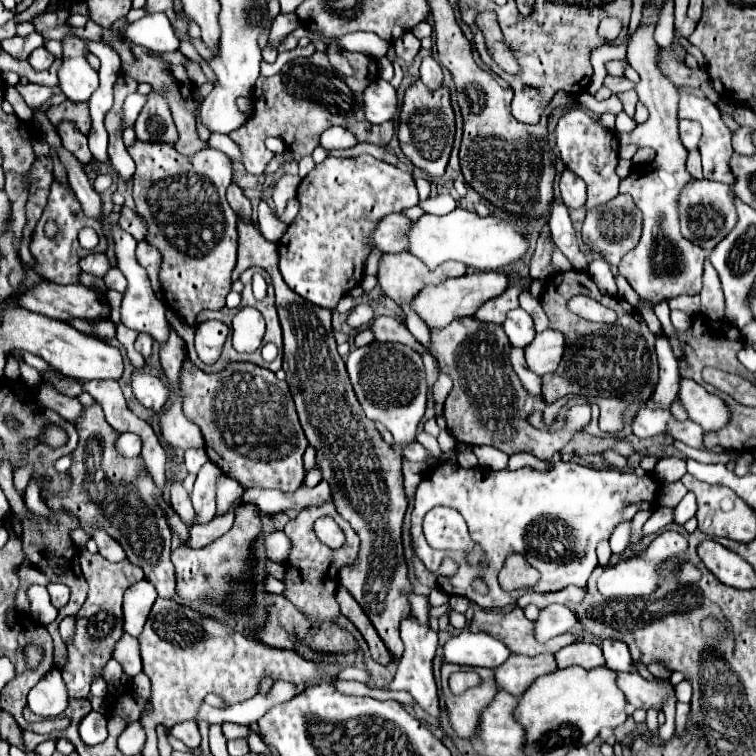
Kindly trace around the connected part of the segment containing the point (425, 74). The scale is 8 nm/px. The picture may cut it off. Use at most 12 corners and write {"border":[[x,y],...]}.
{"border":[[432,56],[420,64],[420,80],[430,90],[444,80],[442,68]]}

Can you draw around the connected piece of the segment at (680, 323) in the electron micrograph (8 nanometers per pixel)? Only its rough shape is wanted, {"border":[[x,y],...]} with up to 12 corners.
{"border":[[672,310],[670,318],[676,330],[690,326],[690,316],[680,310]]}

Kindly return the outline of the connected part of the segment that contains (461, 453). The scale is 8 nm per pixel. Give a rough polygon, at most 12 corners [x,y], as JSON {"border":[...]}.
{"border":[[472,448],[458,450],[460,466],[478,466]]}

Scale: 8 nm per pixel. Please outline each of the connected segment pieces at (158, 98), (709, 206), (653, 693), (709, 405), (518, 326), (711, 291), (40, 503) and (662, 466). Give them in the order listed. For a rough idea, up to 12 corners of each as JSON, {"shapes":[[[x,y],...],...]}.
{"shapes":[[[152,90],[134,124],[144,142],[176,142],[168,100]],[[692,180],[678,198],[682,236],[710,252],[736,224],[730,188]],[[616,672],[616,684],[630,706],[662,708],[672,688],[634,672]],[[680,378],[678,398],[704,432],[720,430],[726,404],[690,378]],[[514,308],[502,324],[512,346],[524,348],[534,338],[532,318]],[[704,263],[702,314],[724,318],[720,278]],[[30,479],[24,503],[33,513],[50,519],[51,511]],[[682,456],[662,458],[652,474],[676,482],[686,474]]]}

